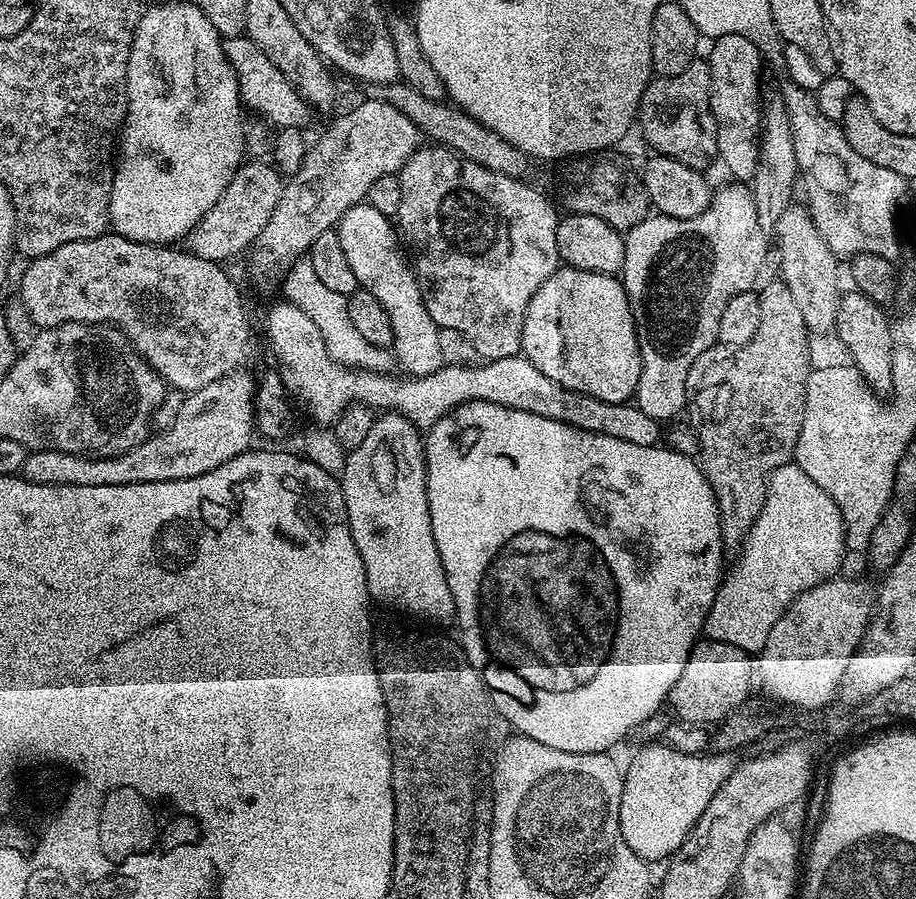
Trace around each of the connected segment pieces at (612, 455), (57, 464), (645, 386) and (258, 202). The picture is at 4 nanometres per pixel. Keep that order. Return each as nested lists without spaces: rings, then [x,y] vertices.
[[[471,400],[459,404],[452,412],[447,412],[434,427],[427,429],[424,440],[424,469],[426,470],[426,494],[428,495],[428,513],[430,526],[434,530],[434,542],[438,546],[438,554],[442,558],[442,566],[446,574],[446,582],[450,586],[450,594],[454,594],[456,607],[455,623],[460,623],[459,643],[468,660],[480,672],[484,687],[490,693],[490,704],[513,724],[515,731],[521,736],[534,738],[534,742],[542,742],[546,746],[554,746],[554,750],[567,752],[608,752],[623,738],[632,732],[643,720],[648,720],[660,708],[660,703],[667,701],[672,694],[674,682],[682,675],[682,666],[686,666],[692,647],[697,644],[702,632],[704,620],[708,617],[710,606],[716,597],[716,591],[722,583],[724,568],[724,539],[720,533],[720,511],[714,498],[714,490],[704,477],[704,472],[693,457],[684,453],[673,452],[667,446],[634,446],[634,442],[622,442],[622,438],[610,438],[606,434],[594,434],[586,430],[578,430],[569,424],[554,422],[550,418],[538,418],[538,414],[526,414],[526,410],[510,410],[506,406],[491,404],[485,400]]]
[[[242,370],[202,386],[202,390],[187,393],[172,420],[172,425],[165,432],[149,435],[138,446],[126,450],[117,456],[98,456],[89,458],[75,456],[58,450],[29,451],[22,469],[24,479],[38,486],[126,486],[127,484],[149,484],[150,482],[170,482],[182,478],[194,478],[222,466],[230,458],[249,451],[248,444],[254,437],[254,405],[256,402],[256,384]]]
[[[728,182],[725,188],[717,187],[712,193],[712,201],[708,203],[706,210],[702,210],[702,214],[698,214],[694,218],[674,218],[673,216],[650,214],[624,236],[622,283],[632,307],[632,317],[636,323],[636,341],[640,347],[640,377],[638,378],[634,403],[637,408],[642,410],[642,414],[646,414],[651,420],[657,422],[668,422],[679,417],[685,411],[688,402],[686,374],[690,370],[690,366],[694,366],[698,354],[702,354],[717,343],[718,321],[722,318],[722,310],[726,310],[726,302],[730,302],[730,298],[734,298],[734,294],[750,292],[757,287],[756,279],[759,278],[760,271],[764,268],[764,259],[767,258],[768,252],[770,256],[770,242],[765,232],[758,226],[758,210],[754,210],[751,187],[740,182]]]
[[[241,163],[240,169],[230,178],[230,186],[222,190],[222,198],[206,210],[206,214],[196,223],[194,230],[186,237],[187,247],[198,258],[225,262],[239,252],[247,253],[255,244],[258,234],[266,230],[266,222],[270,222],[270,214],[274,214],[274,206],[278,206],[282,173],[271,163]]]

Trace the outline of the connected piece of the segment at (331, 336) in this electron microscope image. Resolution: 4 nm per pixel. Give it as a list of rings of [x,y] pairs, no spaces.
[[[306,258],[297,259],[288,267],[288,271],[282,277],[284,284],[283,299],[289,304],[298,306],[309,318],[314,320],[314,326],[318,326],[318,334],[322,334],[322,342],[334,358],[343,368],[359,370],[361,372],[379,372],[388,374],[394,368],[394,356],[388,348],[379,348],[366,342],[354,326],[351,325],[347,313],[348,297],[338,294],[335,290],[329,290],[314,274],[314,266]]]

